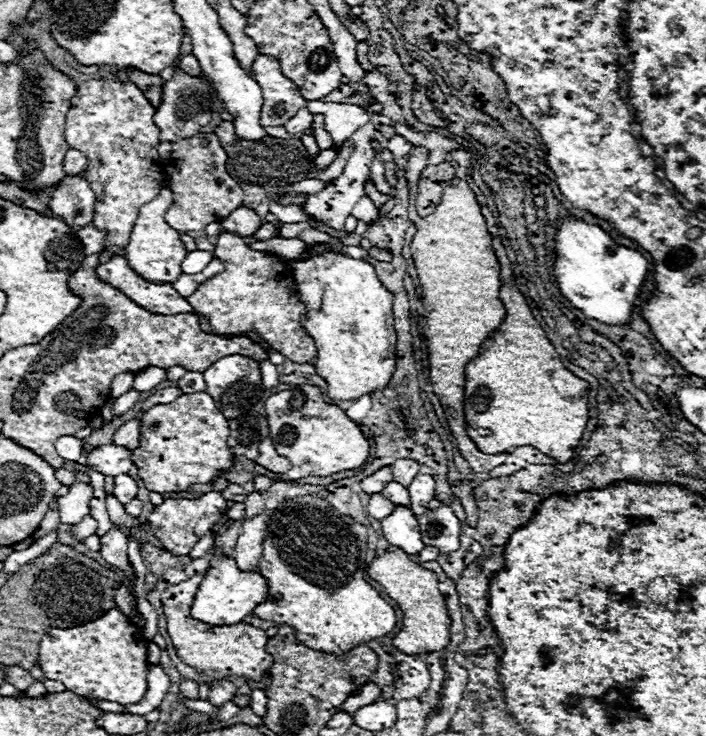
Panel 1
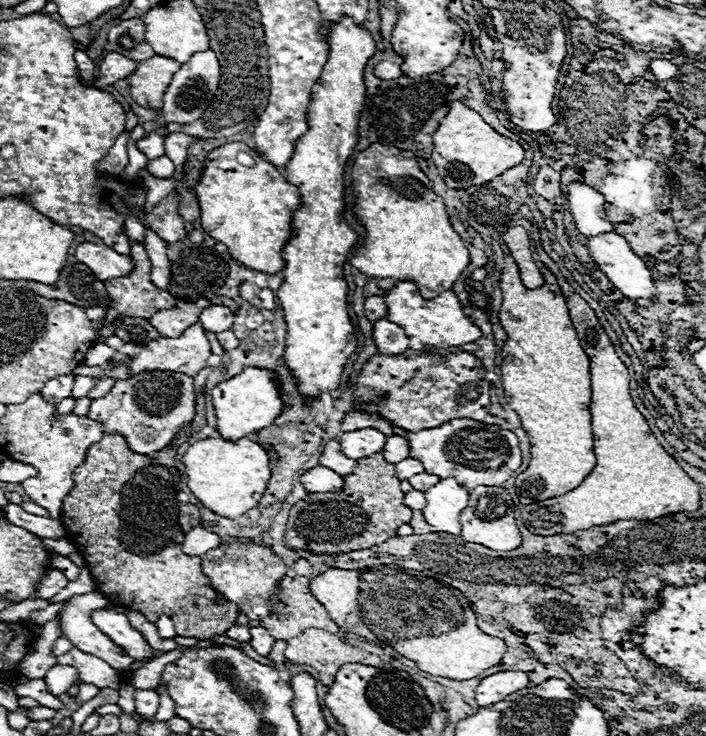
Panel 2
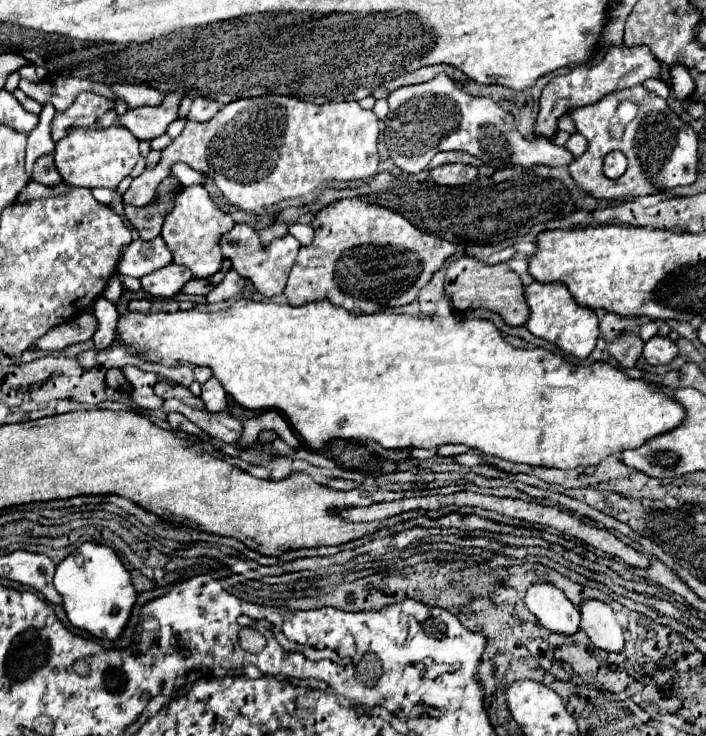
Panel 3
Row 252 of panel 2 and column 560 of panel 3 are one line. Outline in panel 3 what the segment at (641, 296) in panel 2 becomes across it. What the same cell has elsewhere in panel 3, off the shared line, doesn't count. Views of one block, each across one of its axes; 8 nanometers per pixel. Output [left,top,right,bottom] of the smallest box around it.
[524,584,580,636]

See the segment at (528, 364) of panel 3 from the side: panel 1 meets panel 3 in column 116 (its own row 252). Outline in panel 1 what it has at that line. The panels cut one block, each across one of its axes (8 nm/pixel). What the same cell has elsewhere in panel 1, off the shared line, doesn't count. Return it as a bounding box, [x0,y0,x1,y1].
[294,252,396,400]

